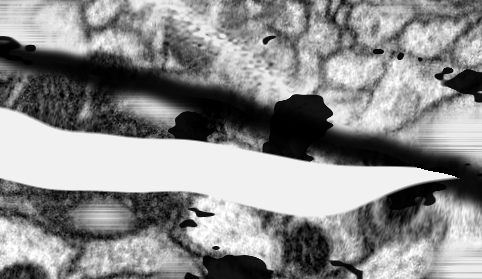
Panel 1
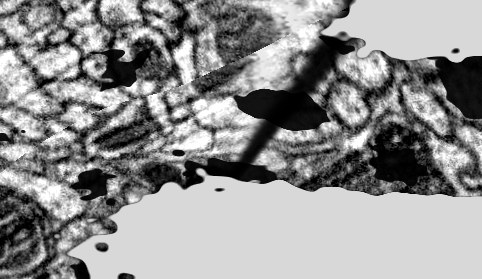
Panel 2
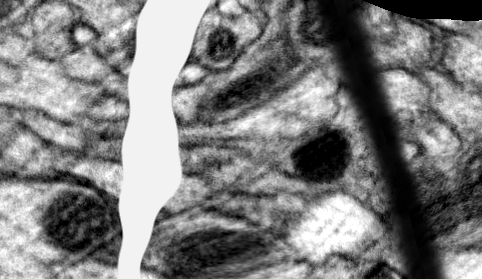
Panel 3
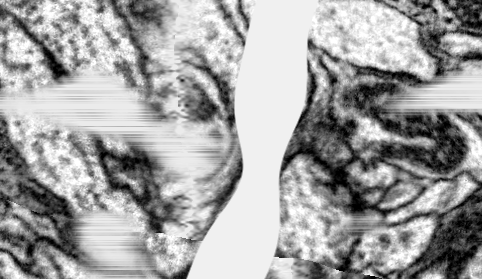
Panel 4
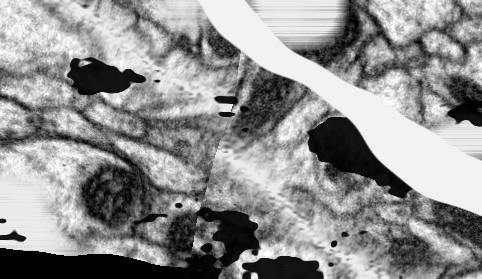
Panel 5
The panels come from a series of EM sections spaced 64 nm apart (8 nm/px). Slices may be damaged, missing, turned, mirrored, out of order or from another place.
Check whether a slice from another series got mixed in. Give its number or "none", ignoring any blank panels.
4

